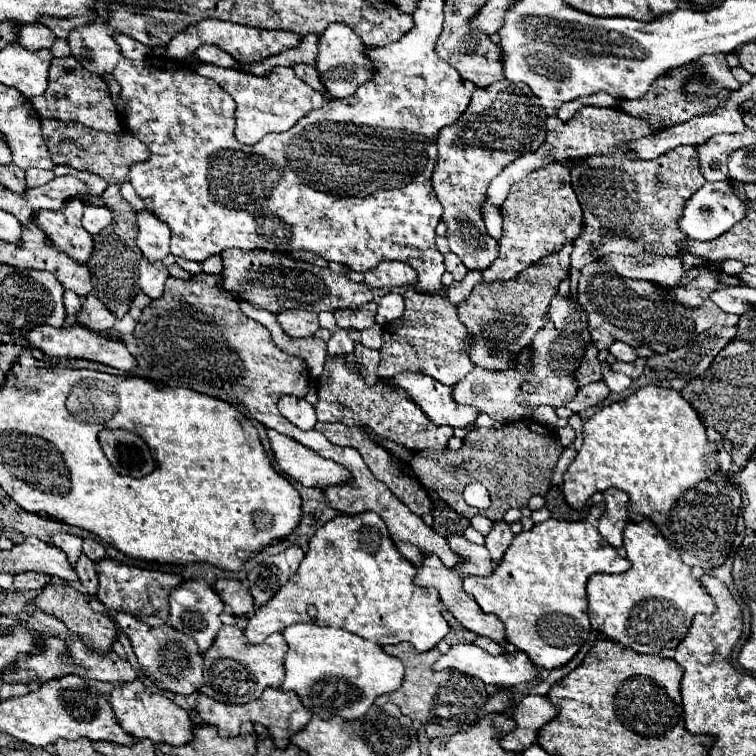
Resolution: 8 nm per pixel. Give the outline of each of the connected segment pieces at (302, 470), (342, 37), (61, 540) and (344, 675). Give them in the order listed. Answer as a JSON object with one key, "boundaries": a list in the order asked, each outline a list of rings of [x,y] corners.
{"boundaries":[[[[267,429],[267,437],[271,443],[275,463],[287,477],[307,487],[319,489],[349,479],[347,469],[343,469],[335,461],[321,457],[319,453],[313,453],[309,447],[303,447],[295,439],[285,437],[283,433],[277,433],[273,429]]],[[[339,23],[329,25],[325,29],[325,33],[319,37],[319,55],[317,55],[315,69],[319,73],[323,87],[325,87],[325,95],[329,99],[349,97],[355,93],[355,89],[361,83],[365,83],[373,77],[373,67],[365,59],[365,45],[347,25],[339,25]]],[[[55,533],[53,535],[53,545],[59,547],[67,555],[71,565],[75,565],[77,559],[81,557],[81,543],[83,543],[83,539],[77,535],[69,535],[69,533]]],[[[297,623],[287,627],[283,637],[289,649],[285,655],[287,675],[281,689],[295,691],[303,705],[321,719],[329,719],[333,715],[359,719],[379,695],[397,691],[405,677],[401,659],[389,657],[377,643],[361,639],[345,629]]]]}

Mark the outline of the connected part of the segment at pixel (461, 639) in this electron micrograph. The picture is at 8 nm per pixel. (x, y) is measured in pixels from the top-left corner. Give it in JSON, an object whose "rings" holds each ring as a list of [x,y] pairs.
{"rings":[[[443,611],[443,617],[445,617],[447,623],[451,625],[451,633],[445,637],[445,641],[447,641],[449,645],[455,645],[455,643],[473,643],[473,641],[475,641],[477,635],[475,635],[473,631],[465,629],[457,619],[453,619],[449,611]]]}

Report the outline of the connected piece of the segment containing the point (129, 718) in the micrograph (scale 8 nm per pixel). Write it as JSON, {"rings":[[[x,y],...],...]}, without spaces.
{"rings":[[[141,679],[117,685],[111,691],[109,701],[111,707],[115,709],[119,725],[137,739],[151,739],[153,743],[169,743],[169,745],[187,745],[193,737],[193,729],[197,727],[183,707],[179,707],[165,695],[149,693],[141,683]]]}

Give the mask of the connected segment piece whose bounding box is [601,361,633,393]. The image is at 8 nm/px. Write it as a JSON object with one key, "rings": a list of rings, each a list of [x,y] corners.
{"rings":[[[607,361],[601,363],[601,373],[603,373],[603,381],[607,383],[607,387],[609,387],[613,393],[621,393],[623,389],[627,389],[627,387],[633,383],[629,377],[613,371]]]}

